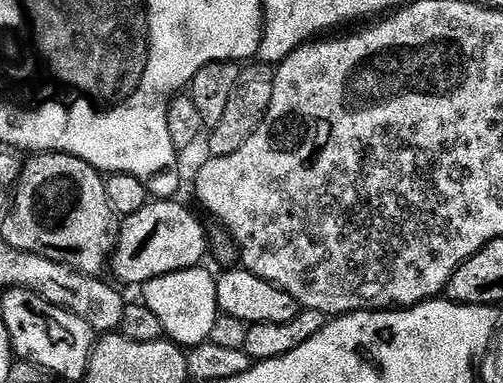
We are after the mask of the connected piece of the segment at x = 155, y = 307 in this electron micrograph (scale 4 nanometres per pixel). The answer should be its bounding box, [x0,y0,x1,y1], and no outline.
[141,266,219,348]

